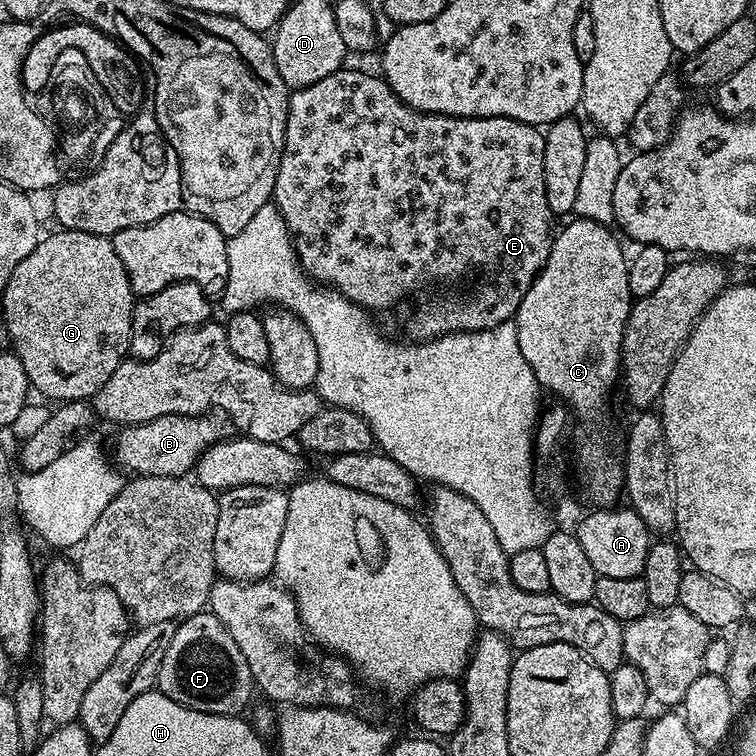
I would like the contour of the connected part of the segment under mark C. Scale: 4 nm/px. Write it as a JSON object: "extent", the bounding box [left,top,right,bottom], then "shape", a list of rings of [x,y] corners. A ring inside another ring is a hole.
{"extent":[514,218,634,432],"shape":[[[579,218],[569,219],[568,222],[561,232],[559,229],[555,233],[548,261],[537,274],[530,290],[526,290],[514,323],[518,330],[518,347],[522,350],[522,358],[530,362],[530,369],[534,370],[541,389],[548,391],[549,388],[556,395],[555,399],[566,405],[575,423],[576,420],[580,423],[581,430],[592,432],[596,424],[607,418],[612,387],[615,384],[617,387],[622,376],[620,347],[634,297],[630,294],[629,257],[624,256],[621,237],[607,224]]]}

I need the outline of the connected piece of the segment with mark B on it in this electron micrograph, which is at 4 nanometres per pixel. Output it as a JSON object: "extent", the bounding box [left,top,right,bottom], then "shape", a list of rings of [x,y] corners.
{"extent":[115,410,230,477],"shape":[[[219,410],[205,412],[202,416],[163,416],[145,424],[130,424],[119,429],[115,463],[125,473],[136,476],[183,477],[195,469],[200,455],[207,448],[229,439],[228,428],[230,421]]]}

